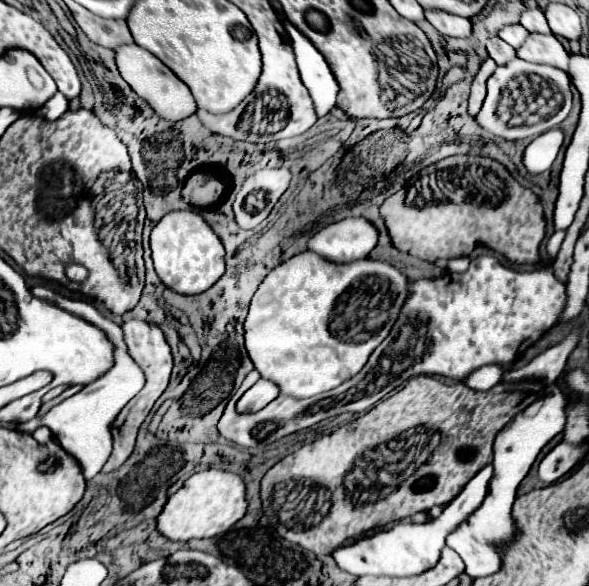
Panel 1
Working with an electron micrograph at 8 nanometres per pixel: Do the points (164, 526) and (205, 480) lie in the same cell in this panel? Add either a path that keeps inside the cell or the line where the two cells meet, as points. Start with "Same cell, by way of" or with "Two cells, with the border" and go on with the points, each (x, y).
Same cell, by way of (187, 504)

